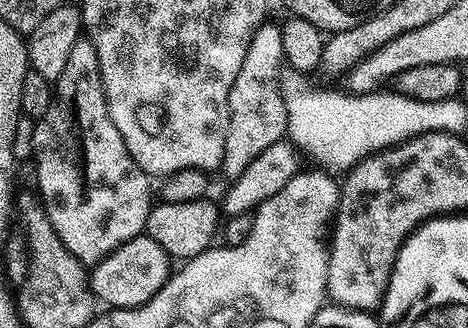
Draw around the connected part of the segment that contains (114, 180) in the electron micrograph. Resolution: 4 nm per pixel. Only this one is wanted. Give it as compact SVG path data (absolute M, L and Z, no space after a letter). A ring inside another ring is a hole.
M87 38L77 40L75 46L71 48L71 55L67 58L67 66L63 66L63 74L59 74L59 78L55 81L53 105L47 110L47 114L43 114L43 118L35 123L31 160L33 164L37 163L37 185L35 188L39 193L41 205L45 207L47 218L51 218L51 226L55 226L55 234L59 234L59 242L63 242L63 246L67 246L67 250L71 250L71 254L75 254L75 258L82 264L86 266L95 265L104 256L111 254L119 246L123 246L123 242L131 242L131 238L144 233L149 210L155 200L155 196L153 197L149 193L151 178L137 165L135 158L131 158L131 154L123 142L123 134L119 134L119 130L115 130L115 122L111 122L111 114L107 110L107 98L103 90L103 78L99 70L99 58L95 54L95 46Z

